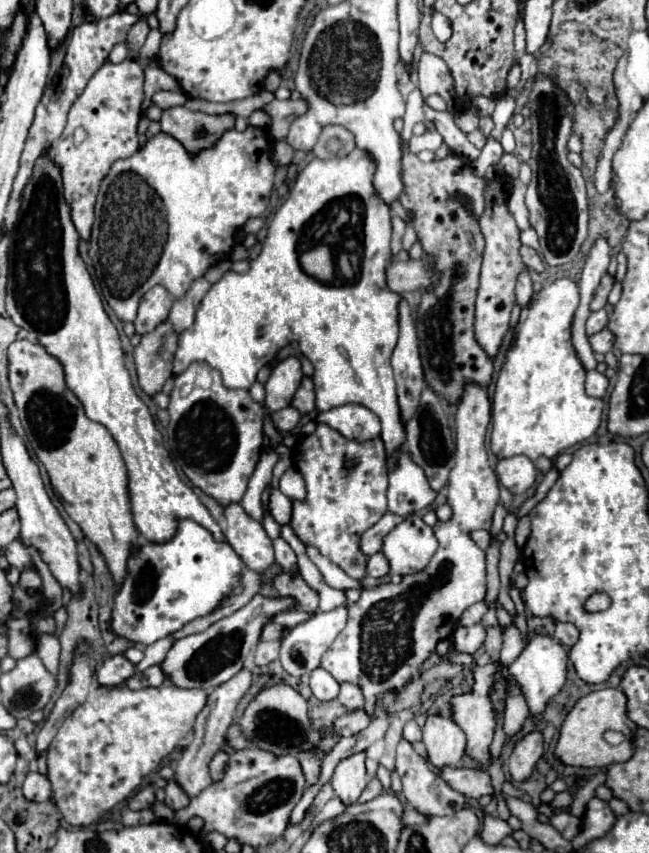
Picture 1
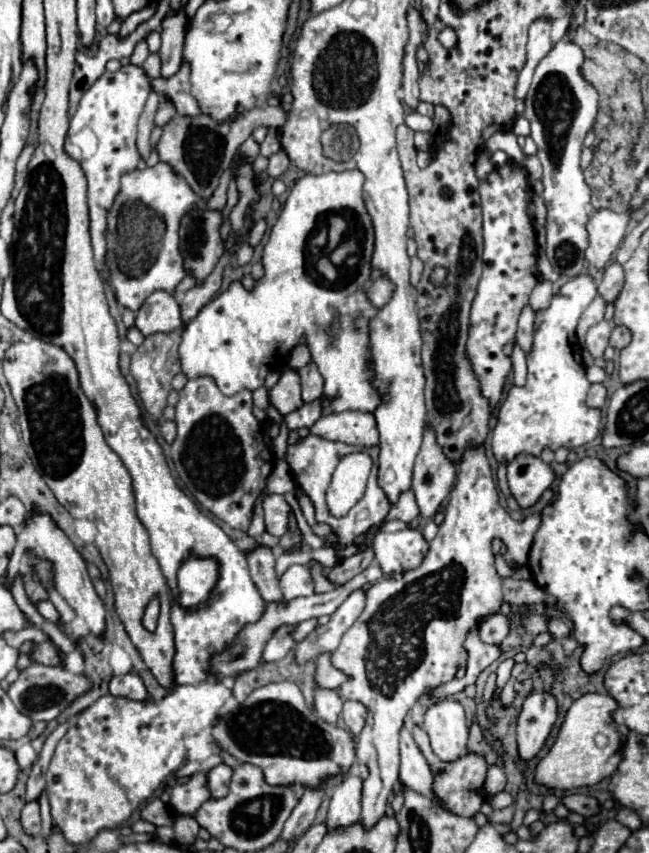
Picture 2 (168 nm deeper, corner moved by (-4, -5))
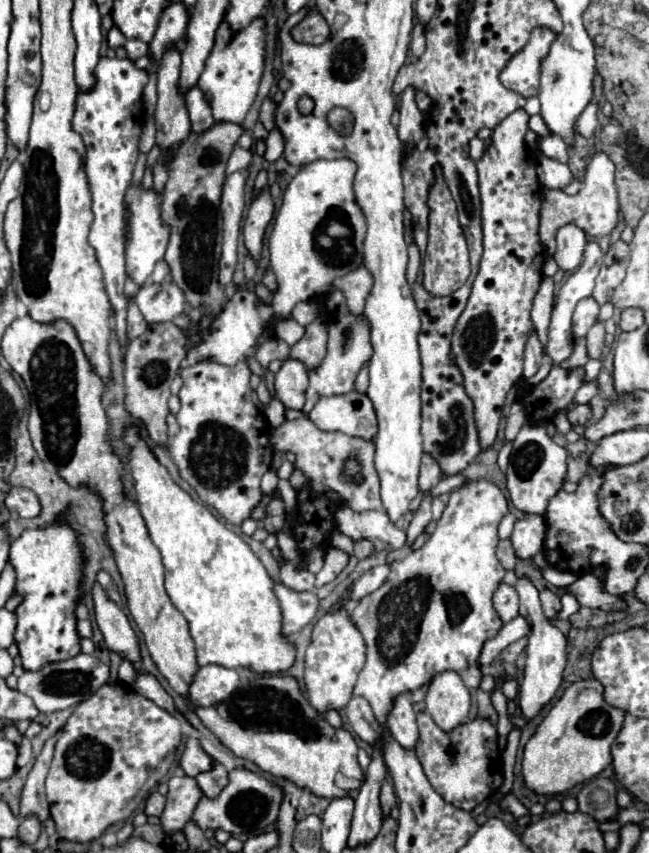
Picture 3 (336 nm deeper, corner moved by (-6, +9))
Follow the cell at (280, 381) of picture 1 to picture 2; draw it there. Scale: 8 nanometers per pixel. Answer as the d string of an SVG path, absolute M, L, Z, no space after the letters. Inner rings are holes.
M288 368L280 374L278 384L270 390L270 402L280 414L290 414L304 404L300 398L300 376L296 370Z

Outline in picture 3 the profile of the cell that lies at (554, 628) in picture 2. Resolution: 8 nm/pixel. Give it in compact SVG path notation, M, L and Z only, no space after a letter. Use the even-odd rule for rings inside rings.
M548 588L540 590L540 602L542 602L542 610L544 610L544 616L546 618L556 618L558 612L562 610L560 606L560 596Z

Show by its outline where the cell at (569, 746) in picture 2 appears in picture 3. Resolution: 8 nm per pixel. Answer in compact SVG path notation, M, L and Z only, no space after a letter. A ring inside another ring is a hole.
M598 680L574 682L564 690L560 700L542 718L542 722L538 724L534 736L526 742L524 758L522 758L522 778L524 778L524 784L532 792L542 794L542 796L564 794L564 792L572 790L576 784L582 784L582 782L594 778L596 774L600 774L612 762L610 746L612 746L612 742L616 740L616 736L622 728L626 712L606 704L602 692L604 692L604 686Z

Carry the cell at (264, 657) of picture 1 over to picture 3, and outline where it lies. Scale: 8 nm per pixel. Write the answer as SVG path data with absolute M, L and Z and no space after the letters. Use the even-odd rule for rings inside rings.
M284 584L274 586L282 608L282 634L290 636L312 622L318 610L316 592L292 592Z

